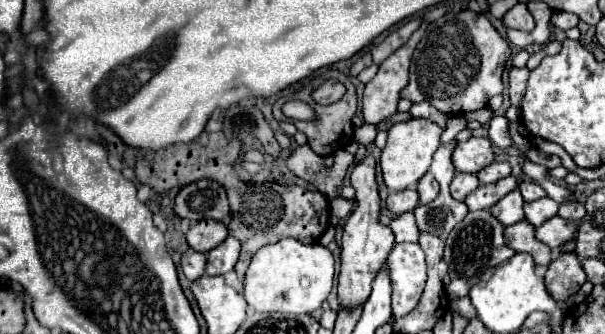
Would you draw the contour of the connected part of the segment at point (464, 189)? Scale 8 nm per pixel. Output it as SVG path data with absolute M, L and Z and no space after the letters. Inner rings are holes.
M457 173L451 181L451 195L457 201L463 201L477 187L479 187L479 179L473 173Z

